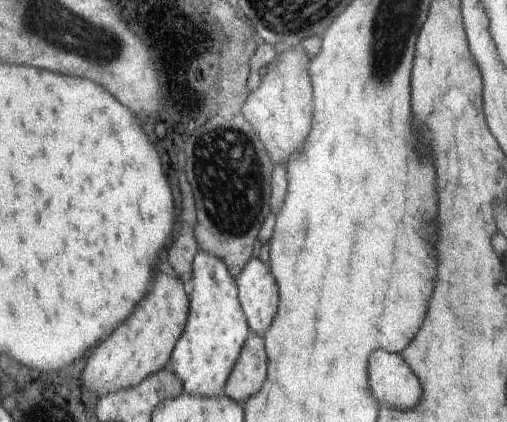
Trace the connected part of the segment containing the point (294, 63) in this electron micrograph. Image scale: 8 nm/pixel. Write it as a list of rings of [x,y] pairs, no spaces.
[[[288,52],[276,56],[265,68],[262,82],[258,82],[258,90],[248,96],[242,114],[263,142],[273,166],[284,164],[287,168],[289,158],[303,148],[313,123],[309,58],[304,52]]]

